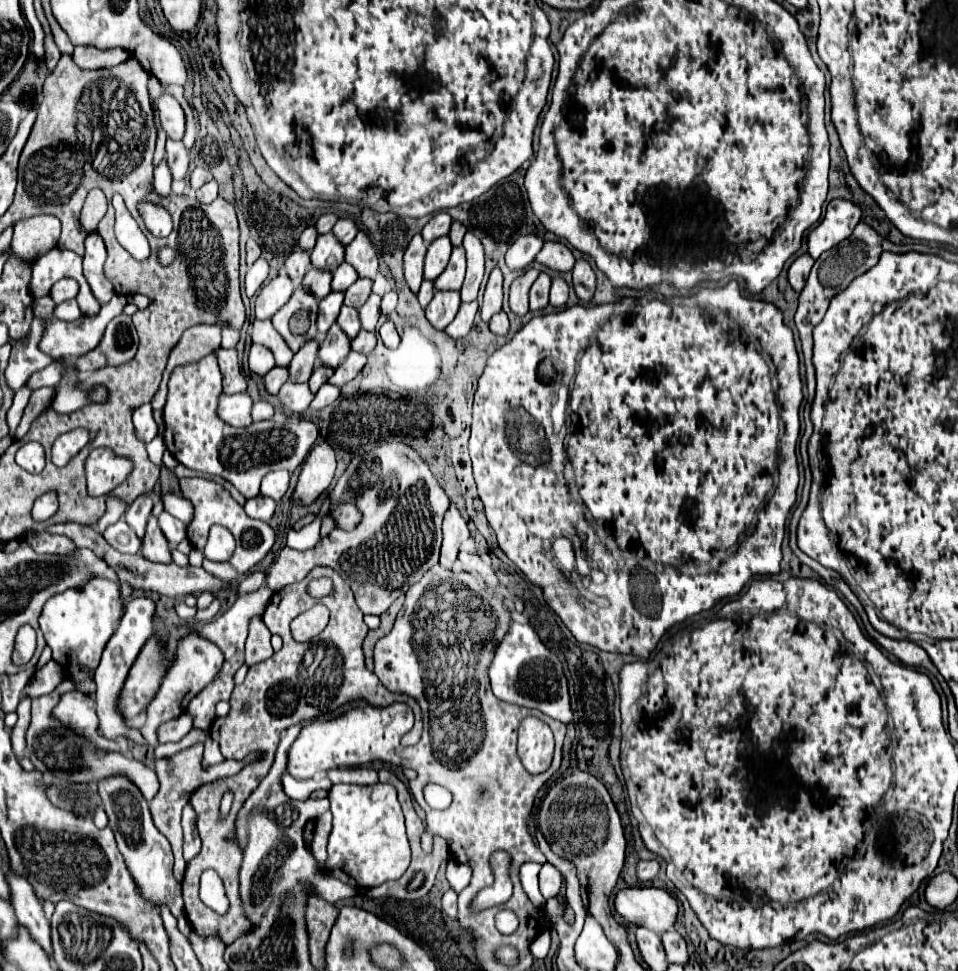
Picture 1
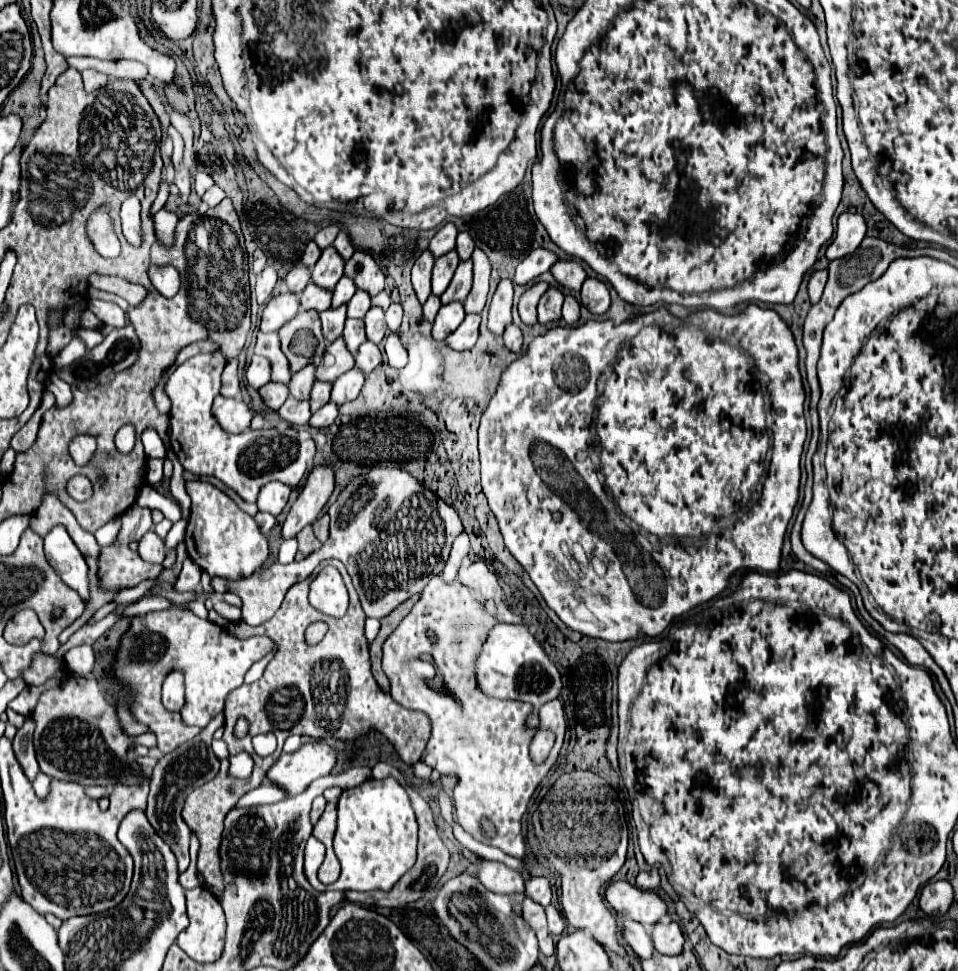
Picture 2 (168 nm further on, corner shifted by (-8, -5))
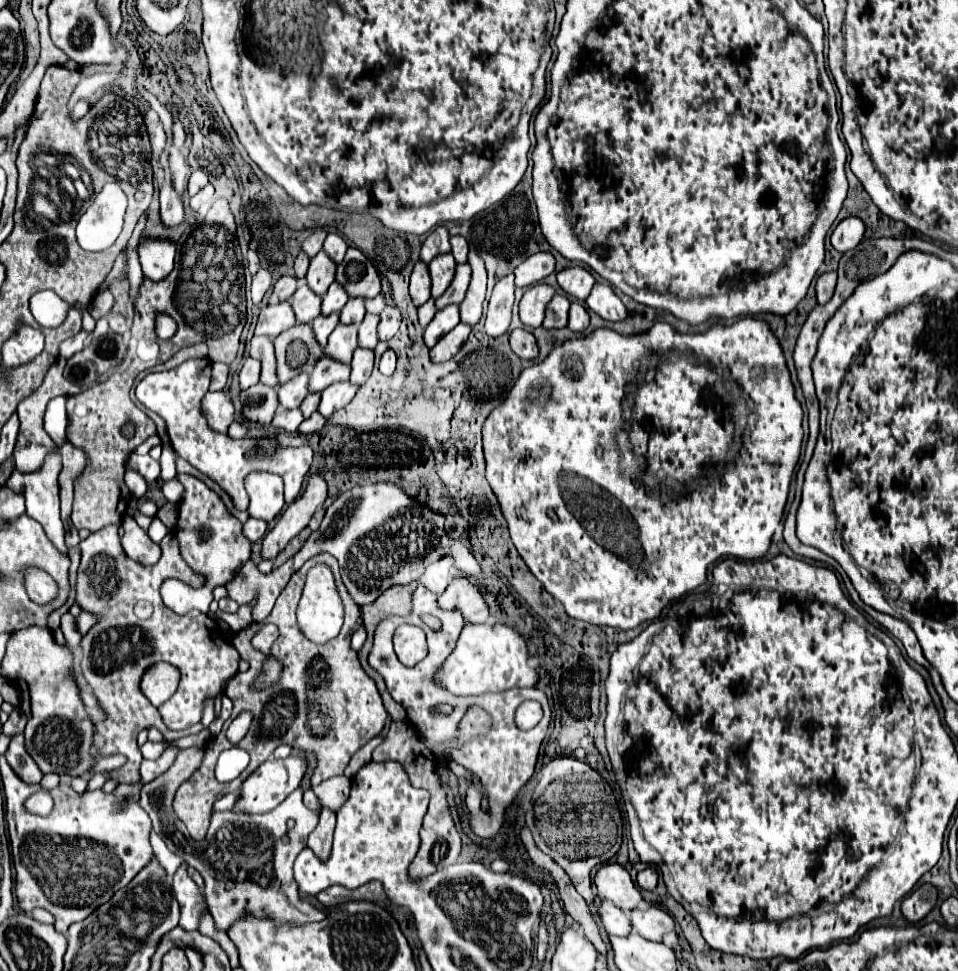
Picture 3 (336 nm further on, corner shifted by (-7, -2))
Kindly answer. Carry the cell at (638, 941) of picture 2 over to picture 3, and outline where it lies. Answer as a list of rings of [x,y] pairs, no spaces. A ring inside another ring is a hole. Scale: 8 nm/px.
[[[603,899],[599,903],[597,913],[599,913],[599,919],[601,919],[607,933],[611,933],[611,935],[629,935],[629,931],[631,931],[629,915],[623,913],[619,907],[615,907],[613,903]]]

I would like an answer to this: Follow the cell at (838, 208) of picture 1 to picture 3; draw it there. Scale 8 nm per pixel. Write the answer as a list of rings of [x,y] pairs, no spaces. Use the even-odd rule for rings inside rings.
[[[847,217],[835,227],[835,231],[831,235],[831,245],[837,251],[845,253],[863,241],[863,233],[865,233],[863,221],[859,217]]]

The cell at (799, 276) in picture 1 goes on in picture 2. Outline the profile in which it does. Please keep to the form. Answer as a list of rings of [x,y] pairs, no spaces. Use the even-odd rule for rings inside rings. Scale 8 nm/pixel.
[[[816,270],[810,274],[810,280],[808,280],[808,294],[810,294],[810,302],[818,302],[820,296],[822,296],[822,290],[824,290],[824,284],[826,284],[826,278],[828,278],[828,272],[826,270]]]

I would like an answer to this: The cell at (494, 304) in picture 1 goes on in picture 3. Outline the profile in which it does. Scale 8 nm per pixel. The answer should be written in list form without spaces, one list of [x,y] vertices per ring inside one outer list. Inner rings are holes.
[[[507,275],[495,283],[485,315],[485,333],[489,337],[501,337],[509,329],[511,307],[515,299],[513,291],[515,291],[513,275]]]

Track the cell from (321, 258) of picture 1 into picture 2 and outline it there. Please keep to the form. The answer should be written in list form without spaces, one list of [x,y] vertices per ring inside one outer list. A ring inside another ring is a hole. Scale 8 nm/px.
[[[334,246],[322,250],[322,256],[312,270],[312,282],[322,288],[334,290],[334,286],[338,284],[338,280],[344,274],[344,264],[346,264],[346,260],[340,258],[340,254],[334,250]]]

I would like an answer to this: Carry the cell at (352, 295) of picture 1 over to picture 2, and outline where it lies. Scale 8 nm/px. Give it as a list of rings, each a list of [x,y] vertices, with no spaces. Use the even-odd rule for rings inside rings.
[[[358,290],[348,302],[348,318],[364,318],[370,310],[370,296],[364,290]]]

